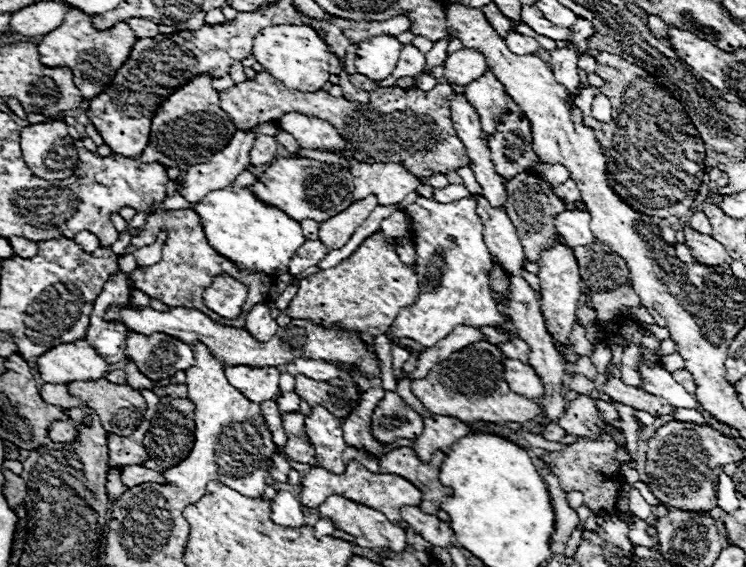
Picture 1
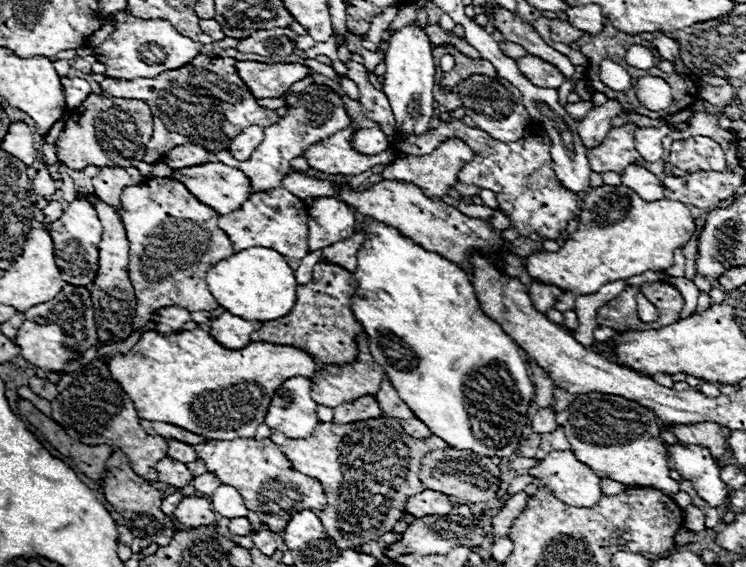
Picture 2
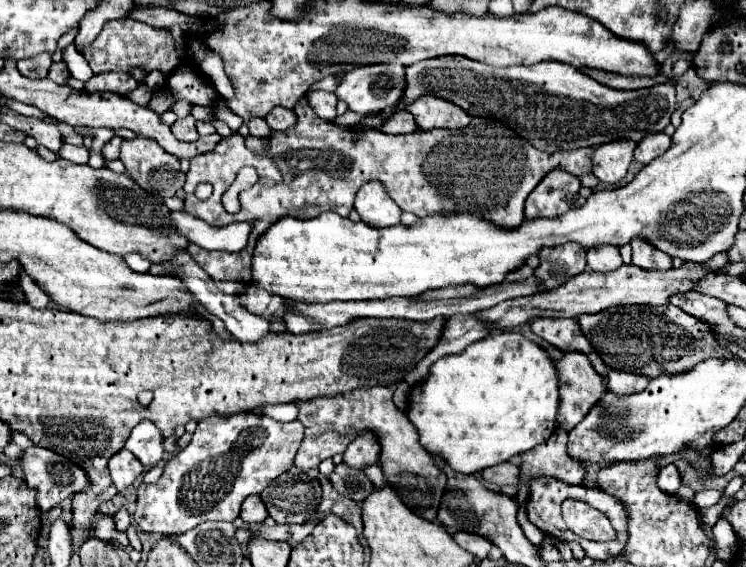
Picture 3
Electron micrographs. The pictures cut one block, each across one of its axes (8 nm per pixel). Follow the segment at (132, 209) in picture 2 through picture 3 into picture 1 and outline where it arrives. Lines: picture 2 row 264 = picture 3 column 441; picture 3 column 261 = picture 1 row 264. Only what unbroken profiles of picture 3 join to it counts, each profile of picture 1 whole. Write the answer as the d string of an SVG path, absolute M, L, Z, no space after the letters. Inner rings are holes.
M186 208L186 210L158 210L154 214L148 216L144 228L140 230L140 236L132 236L126 252L134 252L136 248L148 246L150 242L156 240L158 232L162 226L170 228L170 236L162 248L162 260L154 266L148 268L136 268L132 274L132 282L134 288L144 290L146 294L150 294L152 298L168 304L168 306L184 306L184 308L196 308L200 312L204 312L206 316L214 316L214 312L210 312L210 308L206 308L204 304L204 290L212 284L214 276L226 272L234 278L238 278L240 282L244 282L248 286L248 300L246 300L246 310L250 310L254 304L258 302L268 302L270 298L270 288L274 284L274 276L272 274L250 274L244 272L240 268L234 266L234 262L230 262L228 258L222 258L206 240L204 236L204 228L196 216L194 210Z

